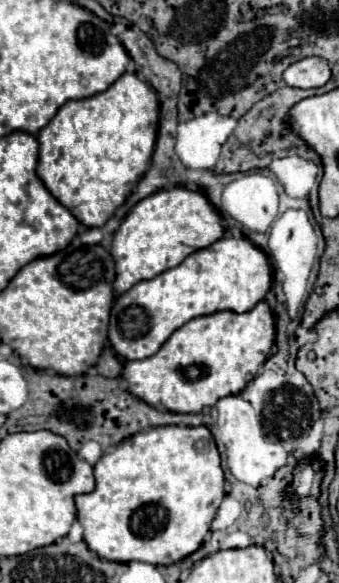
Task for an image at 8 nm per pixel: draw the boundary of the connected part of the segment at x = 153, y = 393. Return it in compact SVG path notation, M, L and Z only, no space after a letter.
M261 300L253 310L237 314L231 310L225 312L215 312L209 316L199 316L177 328L169 340L161 346L161 350L149 358L143 360L133 360L125 362L123 366L123 378L127 382L127 390L141 398L145 404L159 408L159 410L169 410L169 412L203 412L219 398L239 394L249 380L253 380L255 372L261 368L265 360L255 360L255 354L261 354L261 358L267 358L275 338L275 320L271 308Z

